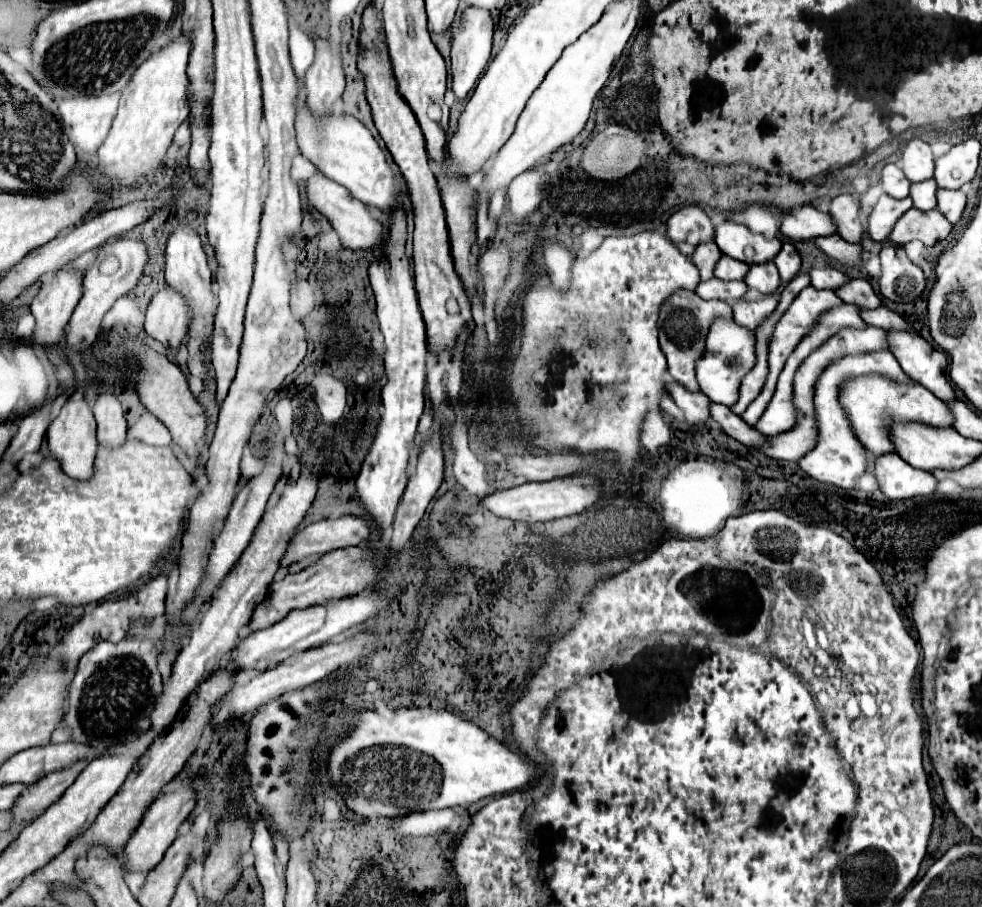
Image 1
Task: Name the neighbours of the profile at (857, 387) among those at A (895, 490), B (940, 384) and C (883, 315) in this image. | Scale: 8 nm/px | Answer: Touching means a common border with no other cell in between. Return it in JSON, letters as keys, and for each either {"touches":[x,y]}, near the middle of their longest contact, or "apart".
{"A":{"touches":[884,453]},"B":{"touches":[928,389]},"C":"apart"}

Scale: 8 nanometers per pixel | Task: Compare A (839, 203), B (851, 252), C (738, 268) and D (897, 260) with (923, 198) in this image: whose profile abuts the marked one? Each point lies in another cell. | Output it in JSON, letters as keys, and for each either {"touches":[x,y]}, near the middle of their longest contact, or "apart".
{"A":"apart","B":"apart","C":"apart","D":"apart"}

